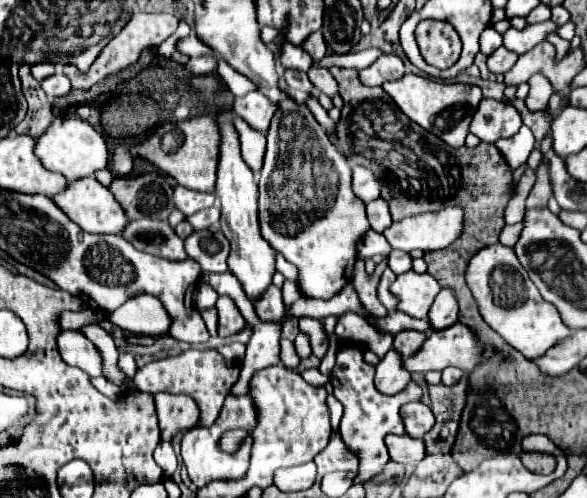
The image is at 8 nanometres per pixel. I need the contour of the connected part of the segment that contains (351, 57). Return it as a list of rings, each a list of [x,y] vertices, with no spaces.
[[[363,49],[363,51],[357,51],[357,53],[349,53],[349,55],[329,55],[319,63],[323,63],[323,67],[339,65],[339,67],[351,67],[351,69],[365,69],[379,55],[381,55],[379,49]]]

